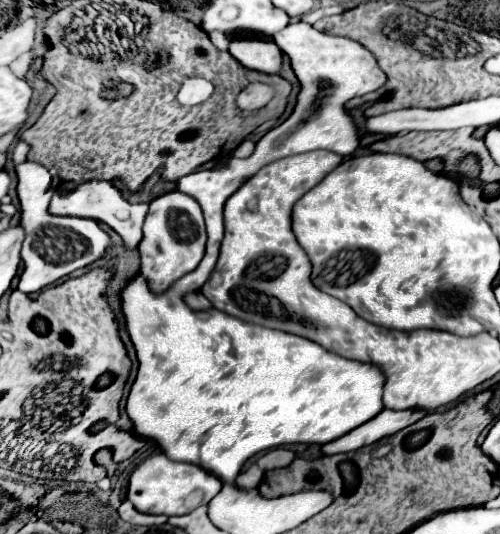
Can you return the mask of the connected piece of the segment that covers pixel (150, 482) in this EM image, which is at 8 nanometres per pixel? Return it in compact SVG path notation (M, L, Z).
M164 453L150 455L146 461L142 461L136 471L130 475L128 485L128 501L142 513L154 513L154 515L186 515L188 511L194 511L200 505L208 505L210 499L220 491L220 479L216 479L212 473L200 469L192 463L180 463L168 459Z

